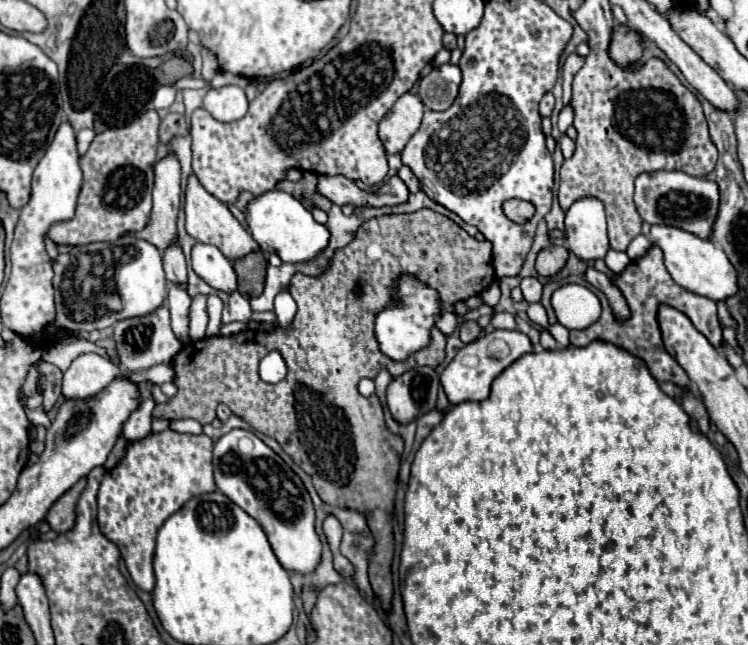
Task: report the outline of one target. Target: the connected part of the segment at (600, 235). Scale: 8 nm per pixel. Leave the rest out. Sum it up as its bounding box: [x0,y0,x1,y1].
[564,195,610,261]

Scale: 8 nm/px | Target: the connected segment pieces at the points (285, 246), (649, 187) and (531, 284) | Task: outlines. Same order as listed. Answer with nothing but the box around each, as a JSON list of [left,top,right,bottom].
[[244,189,330,263],[634,171,718,239],[520,277,542,303]]

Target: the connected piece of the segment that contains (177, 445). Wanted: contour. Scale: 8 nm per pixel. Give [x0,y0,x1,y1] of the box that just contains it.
[98,429,216,593]

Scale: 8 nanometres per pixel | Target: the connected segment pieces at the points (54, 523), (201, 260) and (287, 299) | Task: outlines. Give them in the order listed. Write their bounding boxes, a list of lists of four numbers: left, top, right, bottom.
[[48,477,86,533],[192,243,236,291],[274,293,296,327]]

